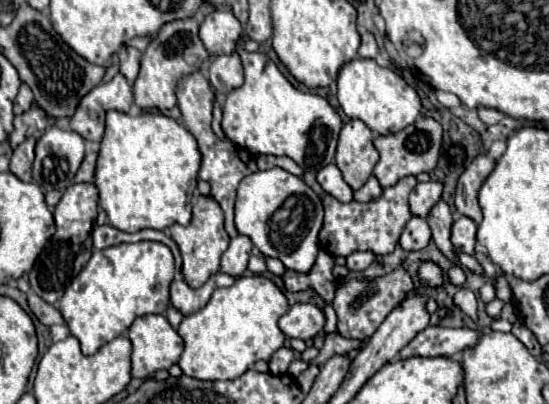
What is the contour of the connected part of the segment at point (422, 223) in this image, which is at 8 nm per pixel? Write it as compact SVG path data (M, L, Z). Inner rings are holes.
M413 216L407 222L399 244L401 244L403 250L421 250L421 248L427 246L429 238L431 238L431 230L429 230L427 220L419 218L419 216Z

